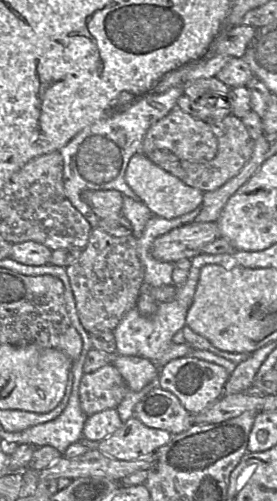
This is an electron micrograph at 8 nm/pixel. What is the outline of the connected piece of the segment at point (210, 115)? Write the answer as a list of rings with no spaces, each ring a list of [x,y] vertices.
[[[182,94],[177,100],[177,107],[206,123],[222,119],[231,114],[228,96],[214,96],[203,99],[205,101],[197,103]]]

